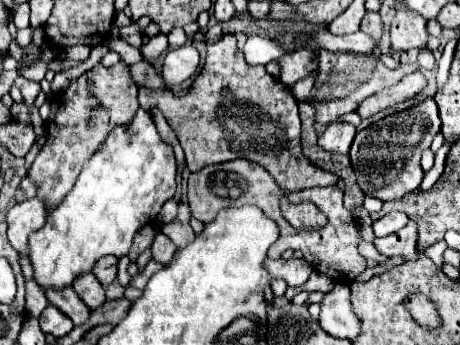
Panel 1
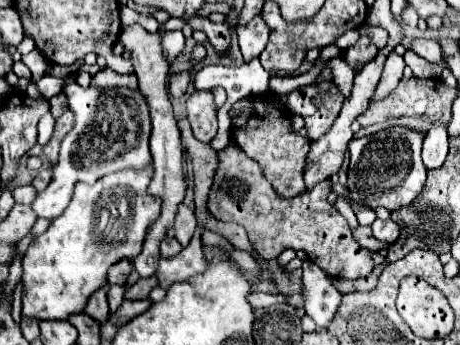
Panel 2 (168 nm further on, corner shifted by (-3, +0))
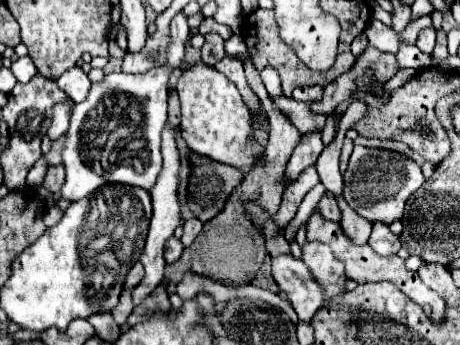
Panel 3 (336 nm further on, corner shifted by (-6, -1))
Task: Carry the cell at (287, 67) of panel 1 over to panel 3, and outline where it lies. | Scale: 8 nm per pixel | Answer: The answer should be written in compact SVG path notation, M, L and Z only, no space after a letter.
M330 113L327 116L326 124L324 129L322 130L322 141L324 143L324 147L327 147L329 143L332 141L334 137L334 126L335 126L335 118L334 114Z

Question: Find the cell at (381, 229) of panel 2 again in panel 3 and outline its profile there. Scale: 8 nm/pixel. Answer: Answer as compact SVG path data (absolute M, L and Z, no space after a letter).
M376 221L376 223L374 223L374 229L372 229L372 235L370 235L370 239L368 239L368 245L370 245L378 255L386 257L386 255L398 253L398 249L400 249L400 239L398 239L398 235L394 235L394 233L390 231L388 225Z

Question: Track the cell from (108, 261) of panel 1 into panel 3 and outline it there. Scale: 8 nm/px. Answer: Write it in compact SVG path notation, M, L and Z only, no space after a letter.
M140 261L138 263L134 263L132 265L132 269L128 271L128 277L126 277L126 281L124 281L124 289L134 289L138 283L140 283L140 279L144 277L144 269L142 269L142 265L140 265Z

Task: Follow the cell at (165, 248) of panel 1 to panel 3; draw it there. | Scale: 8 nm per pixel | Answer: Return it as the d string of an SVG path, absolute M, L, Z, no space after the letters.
M170 237L170 239L166 241L166 247L164 247L164 259L166 259L166 263L174 263L174 261L178 261L182 249L184 249L182 243L180 243L176 237Z

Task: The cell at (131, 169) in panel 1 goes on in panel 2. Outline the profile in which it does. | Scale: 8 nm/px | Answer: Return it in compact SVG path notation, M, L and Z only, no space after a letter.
M151 168L145 172L137 170L119 170L109 176L103 176L93 186L77 184L73 198L65 212L57 216L51 226L35 238L35 242L27 248L23 256L23 292L21 292L21 314L37 320L67 320L73 314L83 312L89 296L107 284L107 270L123 260L135 258L141 252L141 244L145 240L145 232L149 224L159 216L159 200L147 194L147 186L151 180Z

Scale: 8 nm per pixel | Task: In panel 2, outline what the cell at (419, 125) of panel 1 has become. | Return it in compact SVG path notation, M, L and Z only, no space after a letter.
M387 128L373 136L353 138L349 142L351 164L349 164L349 180L347 190L355 206L365 208L387 208L399 210L407 206L425 186L425 166L421 162L421 142L423 136L409 128Z

